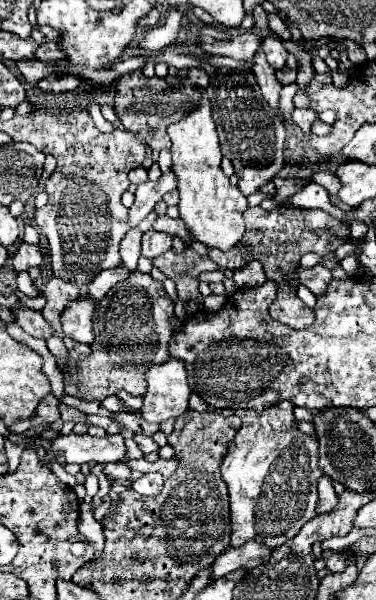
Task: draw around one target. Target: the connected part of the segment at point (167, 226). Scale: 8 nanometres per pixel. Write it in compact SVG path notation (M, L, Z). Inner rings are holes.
M159 216L153 224L155 230L163 230L163 232L169 232L169 234L179 234L181 240L189 242L189 232L185 232L185 224L181 224L181 220L171 220L167 216Z

